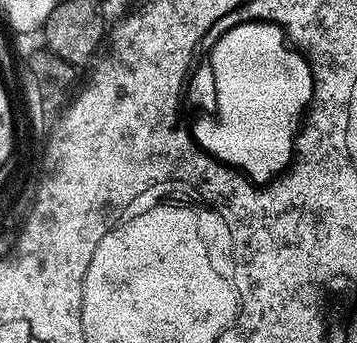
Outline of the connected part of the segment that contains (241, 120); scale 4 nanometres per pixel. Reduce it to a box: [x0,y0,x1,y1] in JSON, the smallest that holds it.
[210,22,314,185]

